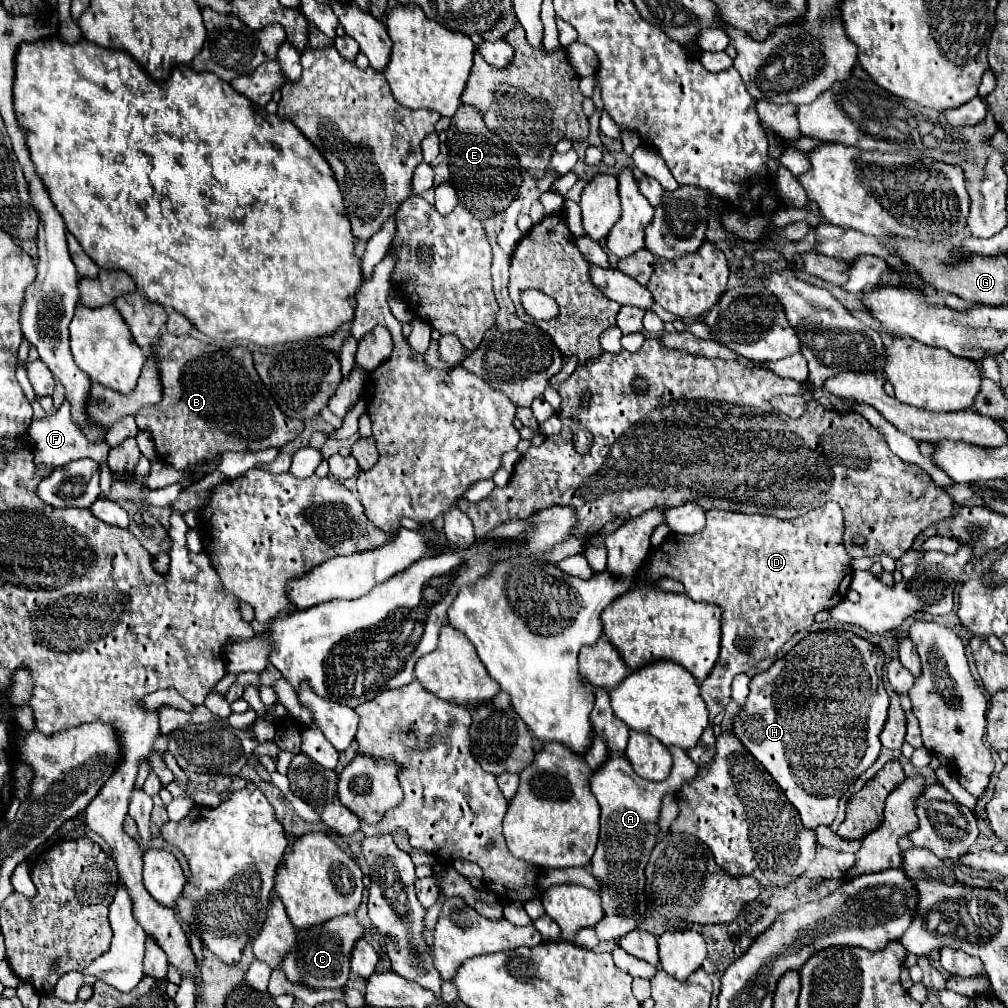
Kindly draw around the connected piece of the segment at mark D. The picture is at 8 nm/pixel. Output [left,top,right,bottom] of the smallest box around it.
[641,503,851,767]

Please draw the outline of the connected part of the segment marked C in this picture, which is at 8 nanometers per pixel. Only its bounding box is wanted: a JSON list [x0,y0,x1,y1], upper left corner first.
[281,913,365,989]

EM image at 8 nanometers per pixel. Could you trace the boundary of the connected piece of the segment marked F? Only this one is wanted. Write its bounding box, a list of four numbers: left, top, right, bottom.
[28,400,109,469]

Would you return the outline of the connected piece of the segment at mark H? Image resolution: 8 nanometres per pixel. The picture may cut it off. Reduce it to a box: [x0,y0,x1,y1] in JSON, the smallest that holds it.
[733,629,889,829]

